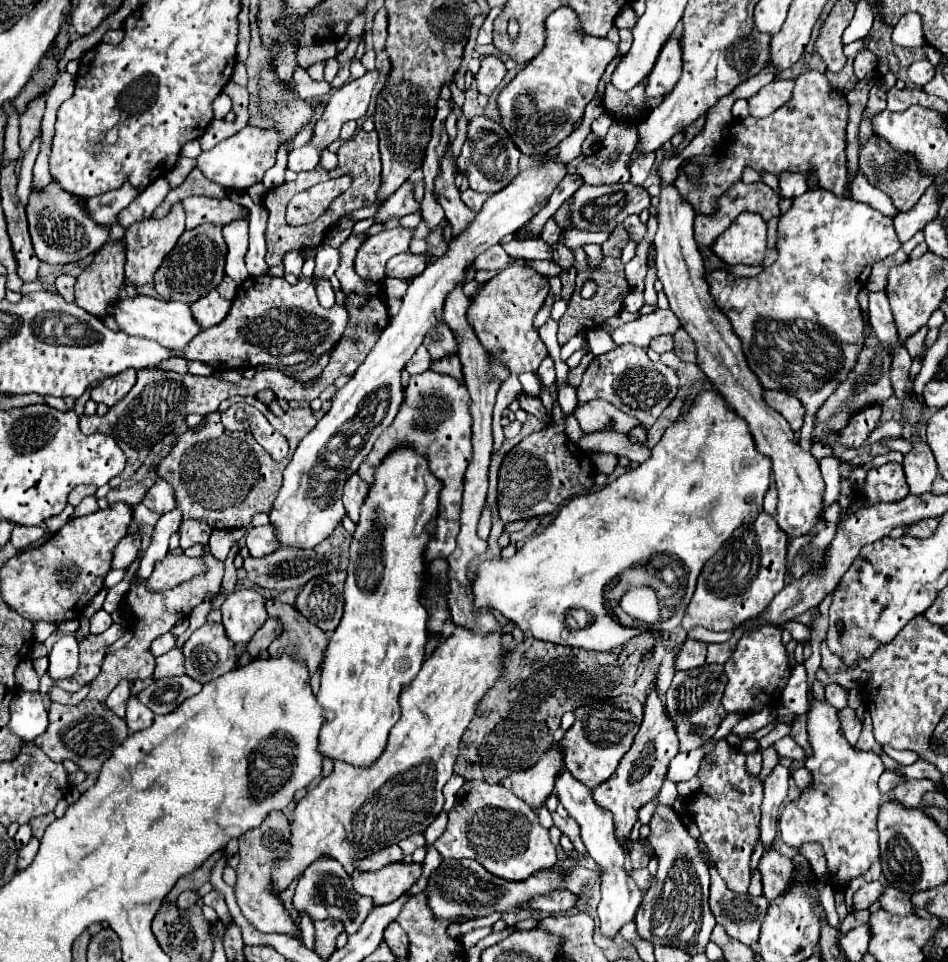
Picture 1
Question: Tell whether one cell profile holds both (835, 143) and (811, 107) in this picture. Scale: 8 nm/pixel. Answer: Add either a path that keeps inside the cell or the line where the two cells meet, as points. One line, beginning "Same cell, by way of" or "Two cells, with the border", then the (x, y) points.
Same cell, by way of (823, 125)

